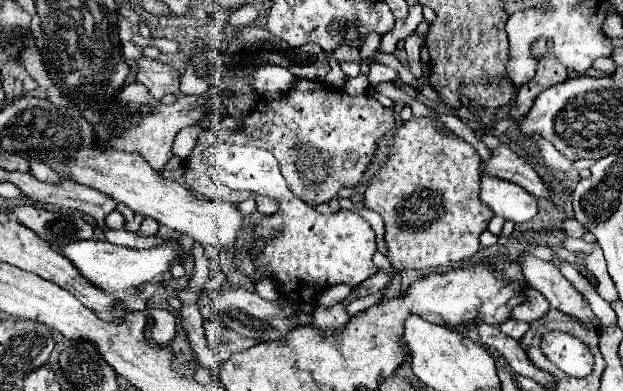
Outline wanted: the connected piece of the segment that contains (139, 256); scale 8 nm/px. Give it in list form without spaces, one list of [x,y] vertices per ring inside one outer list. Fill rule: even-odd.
[[[74,241],[62,247],[56,247],[74,267],[78,267],[80,275],[84,279],[90,279],[90,283],[98,289],[102,289],[108,295],[114,297],[126,297],[128,293],[136,291],[142,283],[148,281],[160,281],[168,273],[168,267],[172,261],[182,261],[182,251],[178,245],[162,245],[162,247],[150,247],[150,249],[130,249],[112,245],[108,241]]]

